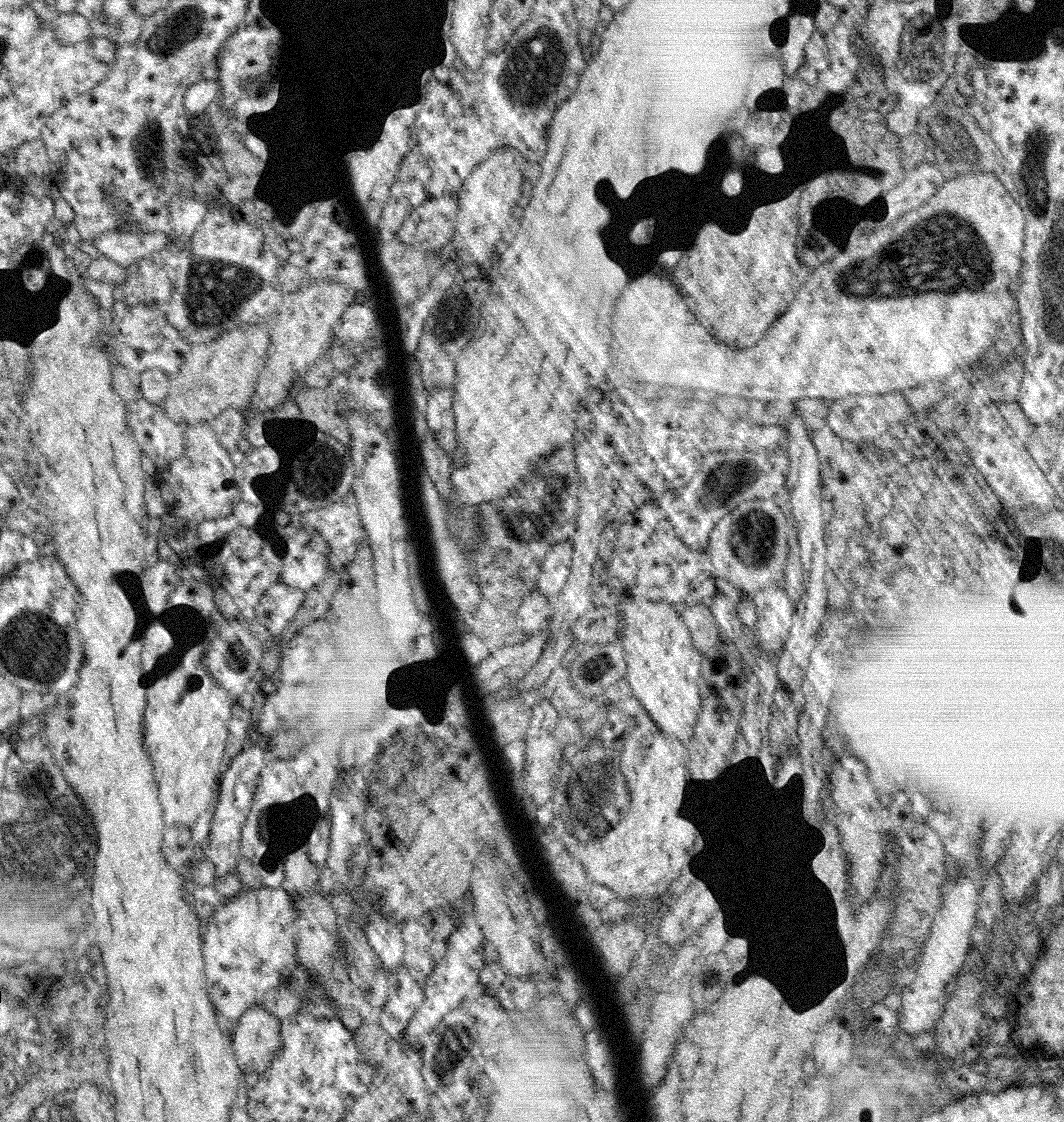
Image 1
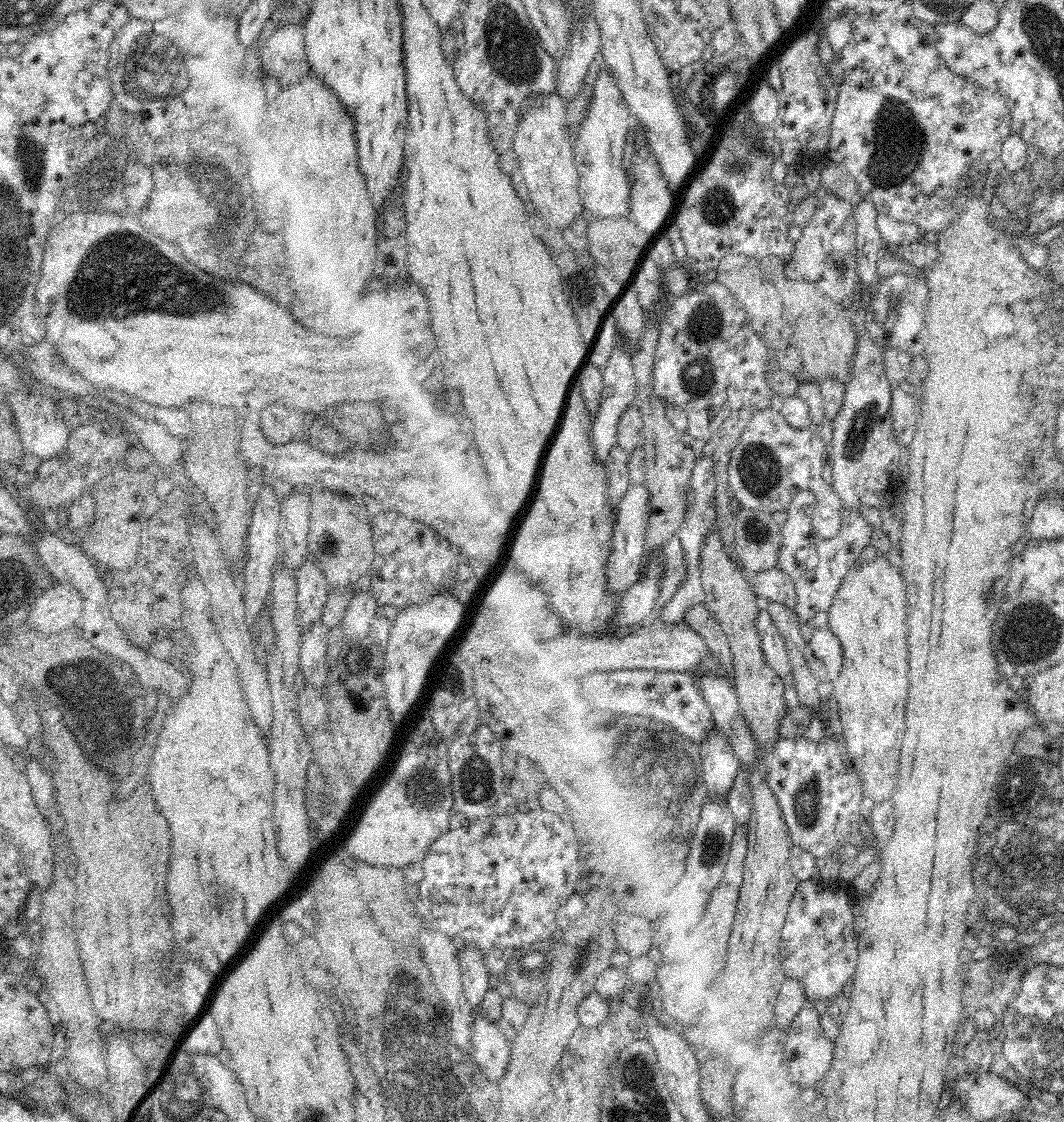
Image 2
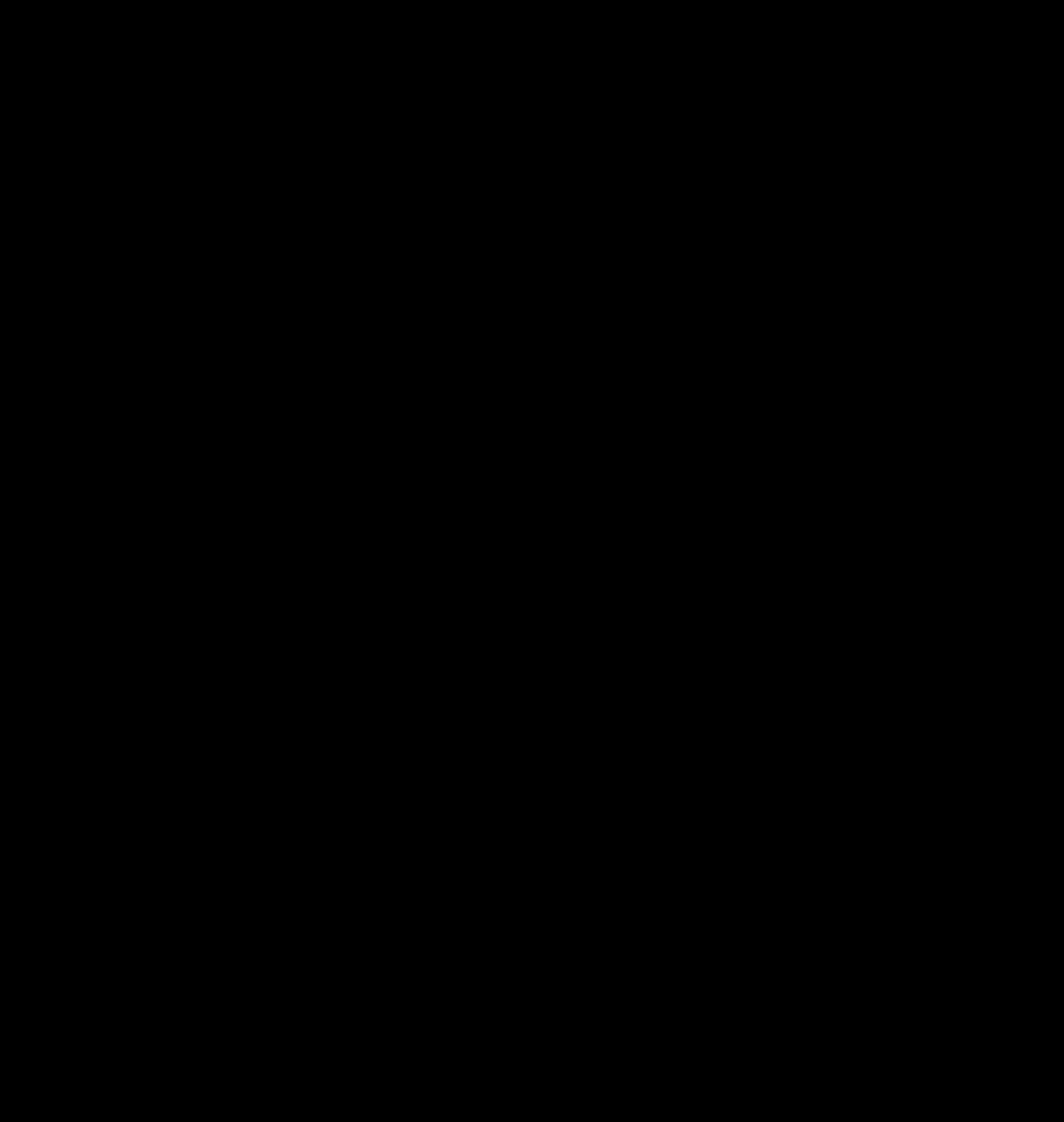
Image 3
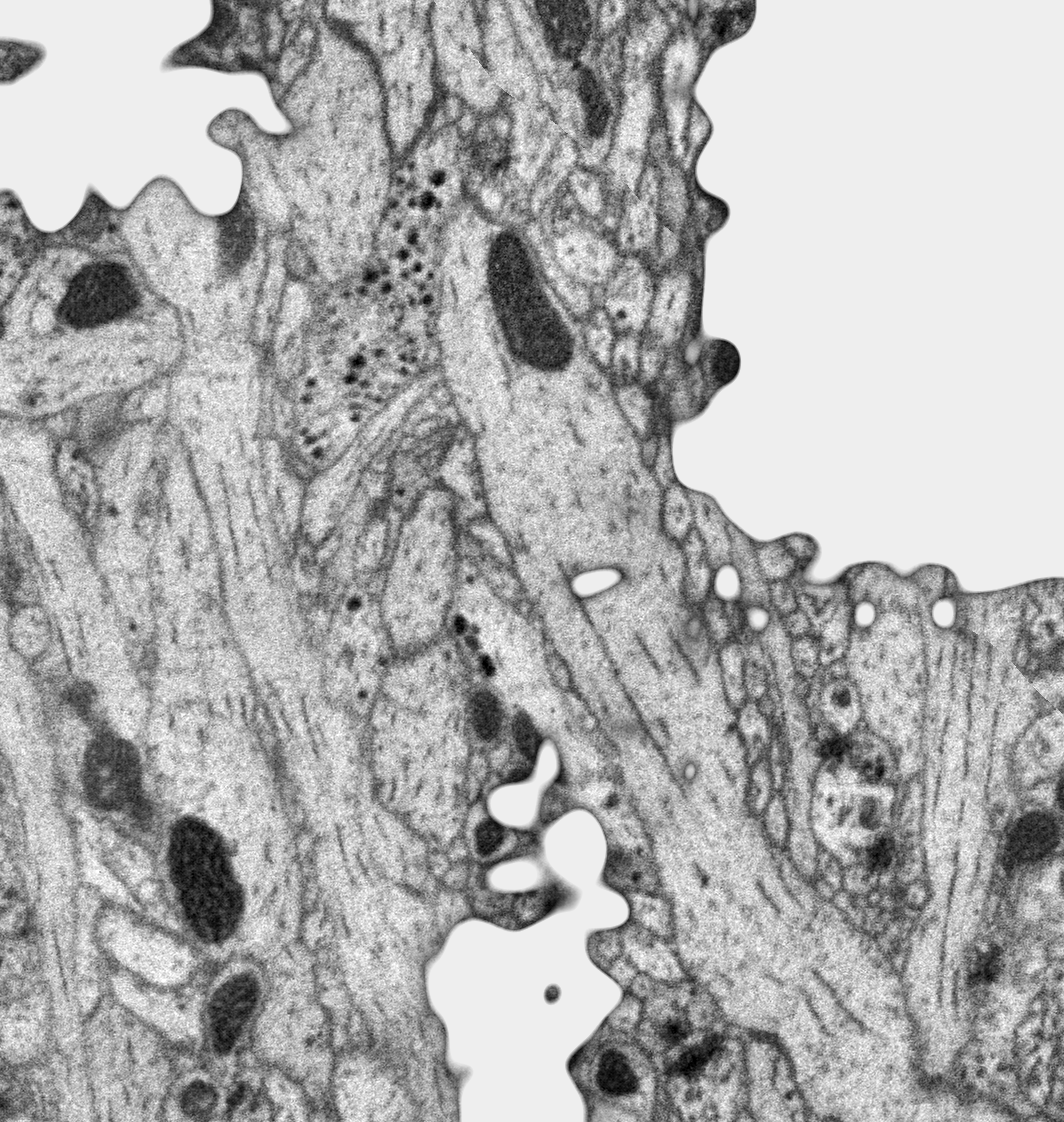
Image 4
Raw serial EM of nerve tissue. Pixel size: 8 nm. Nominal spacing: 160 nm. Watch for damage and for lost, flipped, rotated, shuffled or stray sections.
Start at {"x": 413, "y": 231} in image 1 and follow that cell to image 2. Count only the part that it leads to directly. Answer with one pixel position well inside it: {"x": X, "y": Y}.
{"x": 604, "y": 187}

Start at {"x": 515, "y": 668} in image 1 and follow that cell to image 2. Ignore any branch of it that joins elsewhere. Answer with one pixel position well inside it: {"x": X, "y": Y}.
{"x": 672, "y": 648}

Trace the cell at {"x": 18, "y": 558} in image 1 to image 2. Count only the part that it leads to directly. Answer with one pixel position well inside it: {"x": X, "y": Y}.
{"x": 1052, "y": 521}

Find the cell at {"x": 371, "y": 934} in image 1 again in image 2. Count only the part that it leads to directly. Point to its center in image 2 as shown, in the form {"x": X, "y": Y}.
{"x": 706, "y": 862}

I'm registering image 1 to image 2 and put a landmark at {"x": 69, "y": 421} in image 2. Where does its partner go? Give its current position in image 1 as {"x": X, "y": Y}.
{"x": 1005, "y": 406}

